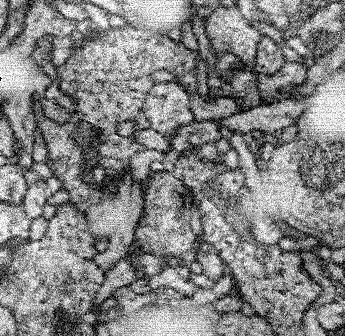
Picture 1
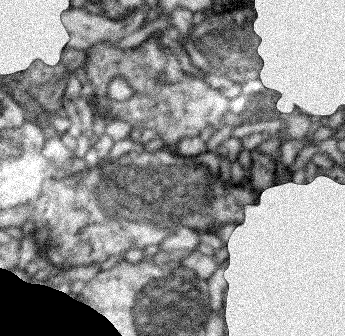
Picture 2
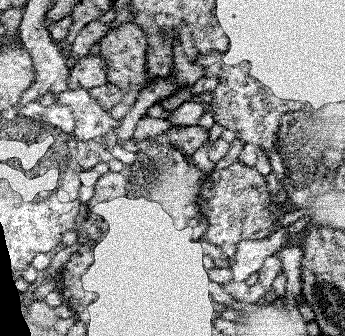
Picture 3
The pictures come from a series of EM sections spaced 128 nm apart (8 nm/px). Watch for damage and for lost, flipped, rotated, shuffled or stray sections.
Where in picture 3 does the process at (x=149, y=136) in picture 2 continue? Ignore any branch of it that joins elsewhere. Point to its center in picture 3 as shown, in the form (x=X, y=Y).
(x=197, y=227)

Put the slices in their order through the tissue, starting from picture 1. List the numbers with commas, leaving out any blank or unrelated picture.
1, 3, 2

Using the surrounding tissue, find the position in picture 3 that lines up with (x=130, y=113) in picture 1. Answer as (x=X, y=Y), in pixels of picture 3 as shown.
(x=229, y=128)

